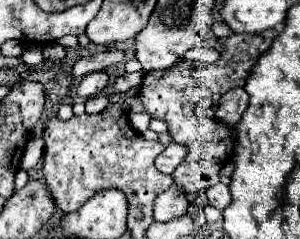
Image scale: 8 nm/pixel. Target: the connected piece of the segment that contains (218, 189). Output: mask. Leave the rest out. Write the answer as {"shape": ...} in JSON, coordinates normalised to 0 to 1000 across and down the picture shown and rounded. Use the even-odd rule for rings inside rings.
{"shape":[[[730,762],[730,770],[703,778],[703,787],[690,795],[690,828],[697,828],[697,854],[703,854],[703,862],[717,862],[717,870],[730,870],[730,879],[757,870],[757,862],[763,862],[763,845],[770,845],[763,778],[757,778],[757,770],[743,770],[743,762]]]}

